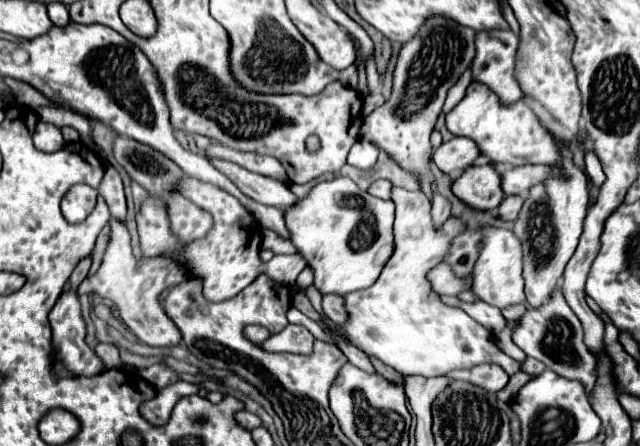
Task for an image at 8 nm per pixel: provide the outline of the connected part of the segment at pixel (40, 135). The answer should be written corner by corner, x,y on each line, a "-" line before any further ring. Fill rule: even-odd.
43,122
37,124
35,134
33,134
33,142
35,142
35,148
43,150
43,152
57,152
65,144
61,130
53,124
43,124

